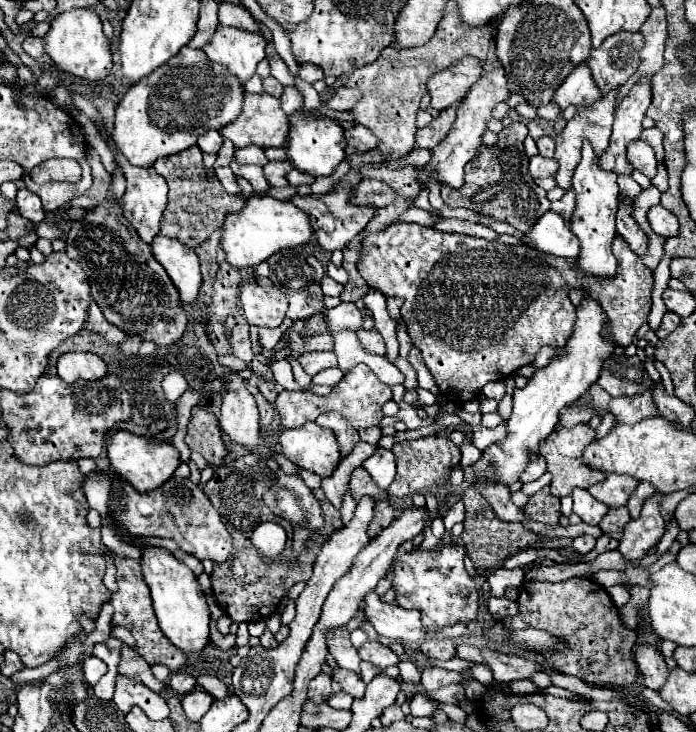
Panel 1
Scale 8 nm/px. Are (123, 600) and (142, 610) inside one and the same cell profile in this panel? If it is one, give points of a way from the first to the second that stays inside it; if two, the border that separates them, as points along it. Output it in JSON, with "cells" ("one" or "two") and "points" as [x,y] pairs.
{"cells":"one","points":[[133,607]]}

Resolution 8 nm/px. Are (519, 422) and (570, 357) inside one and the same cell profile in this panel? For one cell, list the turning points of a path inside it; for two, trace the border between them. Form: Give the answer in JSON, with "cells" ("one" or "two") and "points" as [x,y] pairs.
{"cells":"one","points":[[541,394]]}

